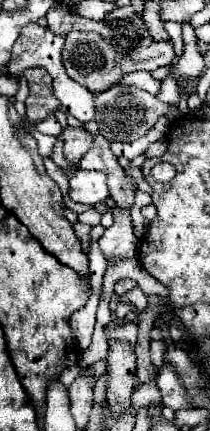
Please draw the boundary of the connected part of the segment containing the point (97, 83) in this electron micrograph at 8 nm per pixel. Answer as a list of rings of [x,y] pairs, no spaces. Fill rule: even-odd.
[[[71,32],[65,36],[65,48],[63,48],[63,64],[67,74],[87,86],[93,94],[99,94],[113,84],[119,82],[125,74],[131,74],[135,70],[155,70],[159,66],[171,66],[175,62],[175,52],[173,52],[173,42],[153,42],[151,46],[133,46],[127,50],[117,48],[115,44],[109,44],[95,32]]]

